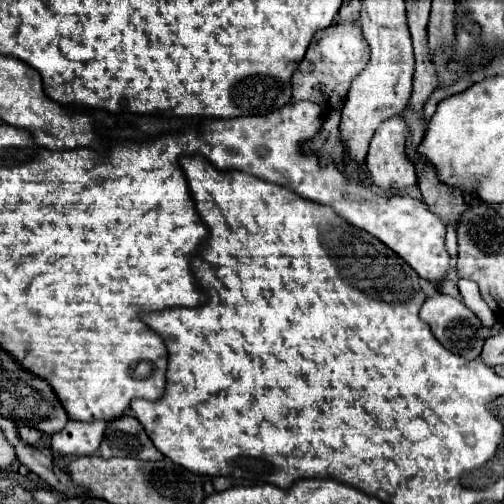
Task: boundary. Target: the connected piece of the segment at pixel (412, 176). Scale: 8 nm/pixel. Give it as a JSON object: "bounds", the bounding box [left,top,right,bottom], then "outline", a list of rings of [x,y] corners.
{"bounds":[366,115,416,189],"outline":[[[402,115],[386,119],[374,133],[370,141],[370,149],[366,155],[366,167],[370,169],[372,181],[382,189],[406,189],[416,183],[416,167],[406,155],[406,139],[410,135],[410,127]]]}

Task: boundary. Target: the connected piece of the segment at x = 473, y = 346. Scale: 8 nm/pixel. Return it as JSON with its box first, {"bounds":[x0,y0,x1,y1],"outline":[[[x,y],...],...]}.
{"bounds":[420,295,488,361],"outline":[[[438,295],[438,297],[428,297],[426,303],[420,309],[420,319],[426,321],[434,333],[434,337],[452,353],[474,361],[480,357],[484,341],[488,337],[488,331],[482,327],[480,319],[458,299],[450,297],[450,295]]]}

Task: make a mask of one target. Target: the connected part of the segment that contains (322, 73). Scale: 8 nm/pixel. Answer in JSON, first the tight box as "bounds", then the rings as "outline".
{"bounds":[292,21,370,117],"outline":[[[338,21],[328,29],[318,31],[306,51],[306,57],[302,59],[300,67],[292,75],[292,87],[294,87],[292,101],[296,99],[314,101],[322,107],[324,117],[328,117],[330,111],[342,109],[352,79],[364,69],[368,59],[370,59],[370,49],[360,33],[358,21],[354,23]]]}

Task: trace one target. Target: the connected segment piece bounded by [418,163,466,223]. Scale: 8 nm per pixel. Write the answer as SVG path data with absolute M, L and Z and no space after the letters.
M426 163L418 171L418 187L422 191L424 203L430 207L432 213L436 213L444 223L452 221L456 223L460 213L466 209L464 193L458 187L450 187L440 181L438 171L434 165Z

